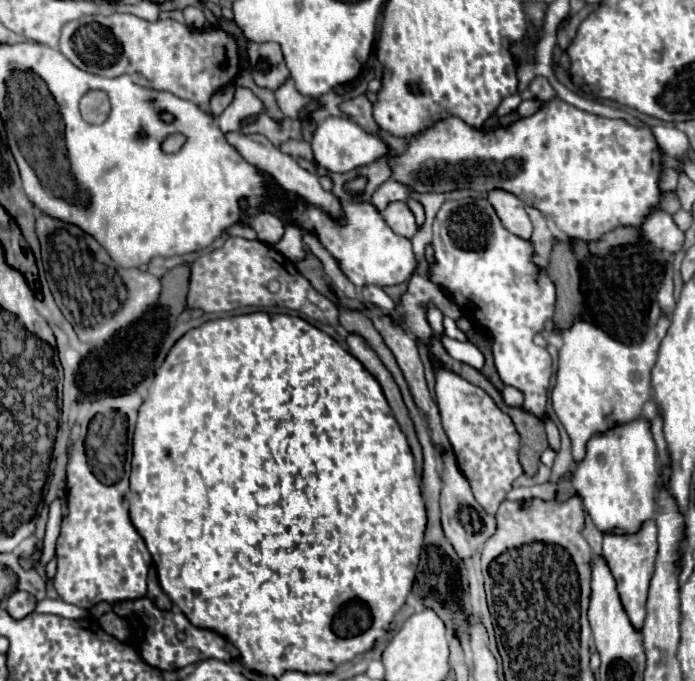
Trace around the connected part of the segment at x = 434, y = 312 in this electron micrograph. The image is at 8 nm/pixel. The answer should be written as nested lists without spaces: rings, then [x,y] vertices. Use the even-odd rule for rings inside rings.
[[[429,302],[427,304],[428,313],[427,320],[433,330],[438,336],[444,335],[444,328],[442,324],[443,314],[441,311],[432,303]]]

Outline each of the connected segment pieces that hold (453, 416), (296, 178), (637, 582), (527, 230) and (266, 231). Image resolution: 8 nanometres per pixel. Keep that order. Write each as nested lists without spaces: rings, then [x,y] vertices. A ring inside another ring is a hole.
[[[438,366],[434,374],[442,426],[456,454],[458,468],[470,482],[478,504],[494,516],[500,502],[512,490],[512,482],[524,474],[518,460],[520,436],[514,428],[512,418],[504,414],[482,388],[468,384],[464,378],[448,372],[442,366]]]
[[[228,132],[228,134],[226,134],[226,140],[228,140],[230,146],[234,146],[234,148],[240,152],[240,156],[242,156],[246,162],[250,162],[250,164],[254,164],[256,168],[260,168],[262,172],[270,174],[284,190],[288,190],[288,192],[292,190],[294,194],[306,198],[308,202],[320,206],[320,208],[326,210],[332,218],[340,218],[340,216],[342,216],[338,198],[336,198],[332,192],[322,190],[322,186],[320,186],[320,182],[318,182],[318,176],[306,172],[304,168],[300,168],[298,162],[296,162],[292,156],[280,152],[268,138],[264,138],[264,136],[260,136],[260,134],[248,134],[248,136],[246,136],[246,134],[242,134],[242,132]]]
[[[654,520],[644,522],[644,526],[630,536],[616,536],[616,534],[606,534],[604,536],[604,560],[616,580],[616,590],[620,596],[620,602],[624,606],[624,612],[628,614],[630,624],[640,630],[646,618],[646,594],[648,594],[648,584],[654,572],[654,560],[656,560],[656,550],[658,550],[658,542],[656,542],[656,524]]]
[[[490,190],[488,192],[488,200],[494,206],[498,218],[502,220],[502,224],[514,232],[520,238],[530,238],[532,236],[532,222],[524,210],[524,202],[504,190]]]
[[[270,212],[256,214],[254,218],[250,218],[248,224],[256,230],[258,240],[264,242],[264,244],[270,244],[270,246],[274,246],[284,234],[284,222]]]

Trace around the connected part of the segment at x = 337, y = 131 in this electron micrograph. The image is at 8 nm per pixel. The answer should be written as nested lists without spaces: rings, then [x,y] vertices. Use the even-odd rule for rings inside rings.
[[[342,116],[326,118],[316,128],[314,138],[312,138],[310,144],[312,144],[316,164],[326,168],[328,172],[340,172],[340,174],[350,172],[350,170],[354,170],[358,166],[366,166],[366,164],[378,160],[380,156],[384,156],[388,152],[388,146],[380,138],[364,132],[356,122],[352,122],[348,118],[342,118]]]

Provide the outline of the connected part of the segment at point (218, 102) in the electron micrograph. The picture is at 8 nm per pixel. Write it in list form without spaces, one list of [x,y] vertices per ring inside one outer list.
[[[230,84],[228,88],[220,90],[220,92],[212,98],[212,114],[214,114],[214,116],[220,116],[220,112],[232,102],[232,98],[234,98],[234,86]]]

